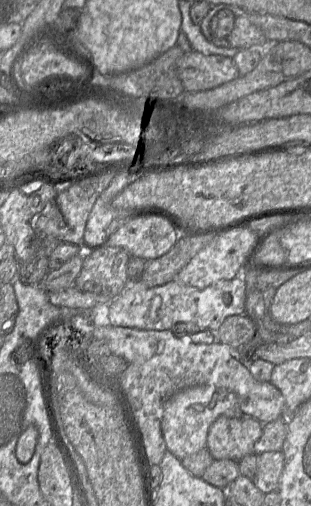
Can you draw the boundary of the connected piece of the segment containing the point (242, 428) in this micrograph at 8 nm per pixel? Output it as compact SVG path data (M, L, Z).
M218 417L210 426L206 449L214 460L233 460L254 453L254 445L261 438L263 424L257 419L241 417Z

